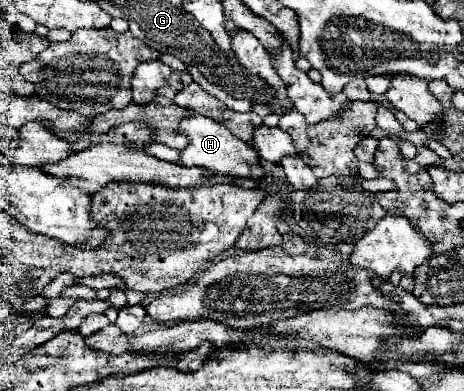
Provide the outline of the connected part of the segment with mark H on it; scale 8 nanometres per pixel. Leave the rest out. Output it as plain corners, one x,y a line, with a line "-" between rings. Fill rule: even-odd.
191,115
179,123
179,131
187,133
189,137
189,145
181,151
181,163
185,167
197,165
197,167
205,167
211,171
219,171
223,175
239,177
239,179
263,179
265,177
265,171
259,165
259,155
251,151
251,147
247,147
245,141
235,137
221,123
203,115

